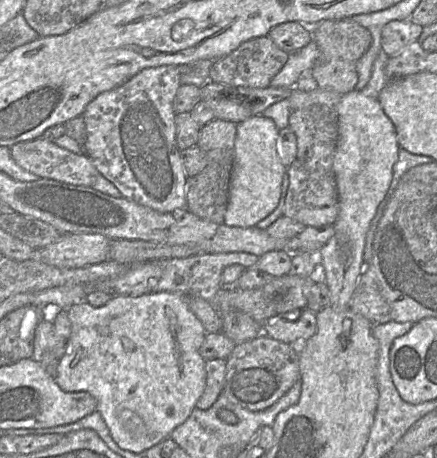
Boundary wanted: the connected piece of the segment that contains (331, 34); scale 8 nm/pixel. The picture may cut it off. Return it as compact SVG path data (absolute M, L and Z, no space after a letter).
M344 19L325 20L311 26L313 26L310 27L312 40L320 51L311 76L321 89L335 91L342 95L352 91L358 81L357 62L371 45L371 33L360 24Z

